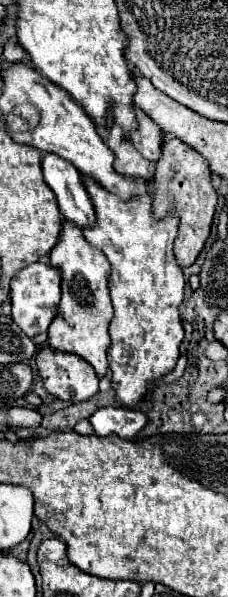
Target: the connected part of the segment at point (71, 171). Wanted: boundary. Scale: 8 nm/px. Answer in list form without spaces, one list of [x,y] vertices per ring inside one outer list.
[[[46,153],[42,161],[42,171],[44,171],[44,181],[58,199],[62,215],[74,221],[82,229],[90,227],[94,223],[94,207],[80,181],[80,171],[76,171],[72,163],[56,159],[56,155],[52,153]]]

